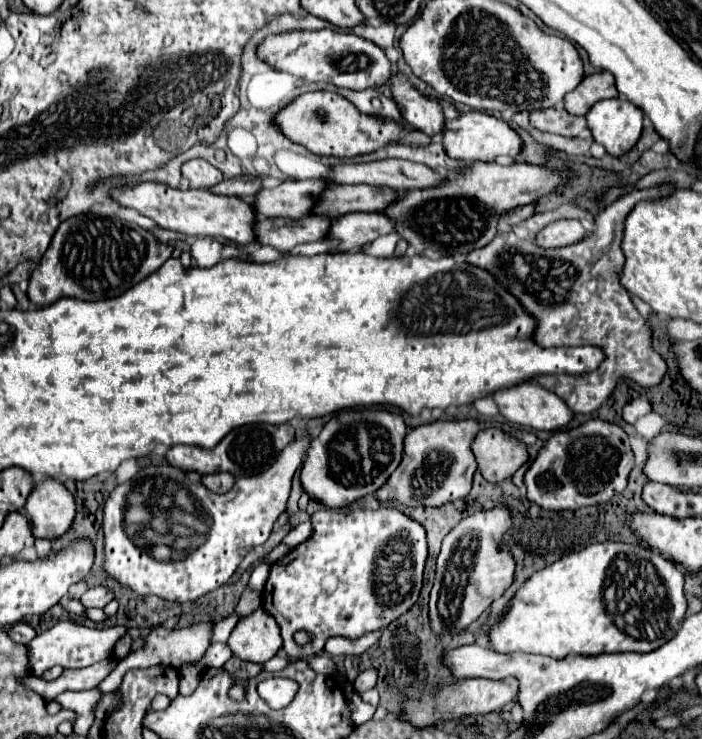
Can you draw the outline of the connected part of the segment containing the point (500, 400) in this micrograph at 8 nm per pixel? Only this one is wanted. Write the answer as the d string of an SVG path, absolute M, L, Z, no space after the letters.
M522 383L520 387L512 387L512 389L504 389L504 391L496 391L494 395L494 401L498 403L500 407L500 413L512 421L512 423L518 423L522 427L532 427L536 431L558 431L562 427L566 427L576 413L568 411L568 405L558 397L554 395L552 391L544 389L542 385L538 383Z

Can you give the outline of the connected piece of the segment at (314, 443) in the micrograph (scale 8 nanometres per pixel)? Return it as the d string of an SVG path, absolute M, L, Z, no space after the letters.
M356 409L332 417L320 435L310 441L310 449L300 471L302 489L310 499L330 509L348 507L356 499L376 493L400 465L404 435L406 425L402 417L388 411Z

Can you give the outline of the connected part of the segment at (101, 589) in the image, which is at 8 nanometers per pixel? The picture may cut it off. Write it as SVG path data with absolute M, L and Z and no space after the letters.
M96 585L96 587L90 587L84 595L82 595L82 605L84 607L106 607L110 601L114 599L114 593L104 587L104 585Z

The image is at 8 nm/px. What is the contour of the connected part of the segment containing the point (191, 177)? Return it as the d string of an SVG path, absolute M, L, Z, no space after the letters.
M192 159L184 163L182 175L190 181L190 189L210 189L224 179L222 173L214 165L202 159Z

